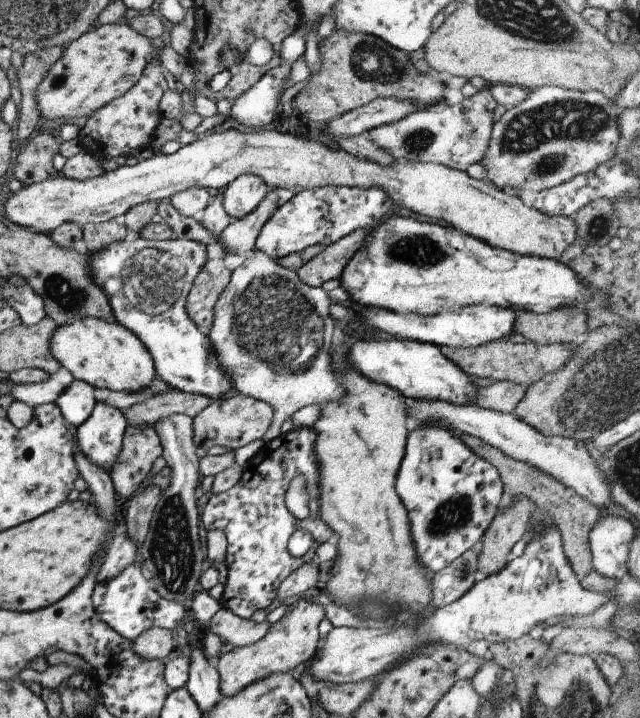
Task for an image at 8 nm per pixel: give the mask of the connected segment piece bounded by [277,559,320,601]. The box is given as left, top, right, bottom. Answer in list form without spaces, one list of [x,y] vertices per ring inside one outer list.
[[[316,559],[299,566],[292,574],[289,574],[278,589],[278,597],[282,601],[286,598],[298,598],[308,592],[320,580],[319,566]]]

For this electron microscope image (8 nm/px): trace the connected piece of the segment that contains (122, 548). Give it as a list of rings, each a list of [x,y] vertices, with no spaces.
[[[127,533],[115,534],[96,573],[97,584],[116,578],[122,574],[137,558],[137,548]]]

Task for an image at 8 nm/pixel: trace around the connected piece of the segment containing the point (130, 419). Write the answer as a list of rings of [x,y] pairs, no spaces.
[[[169,390],[167,393],[150,397],[147,401],[131,406],[123,413],[129,425],[153,426],[161,418],[173,414],[187,414],[195,417],[207,406],[210,406],[212,402],[214,400],[204,395]]]

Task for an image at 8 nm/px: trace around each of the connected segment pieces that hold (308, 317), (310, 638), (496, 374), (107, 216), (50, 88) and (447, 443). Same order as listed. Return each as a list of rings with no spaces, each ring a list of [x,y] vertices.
[[[252,250],[248,256],[245,256],[246,260],[240,268],[233,270],[229,285],[224,289],[224,292],[217,298],[214,307],[214,316],[212,324],[210,325],[209,333],[206,335],[211,342],[211,346],[215,350],[215,357],[219,360],[219,367],[225,372],[231,379],[233,388],[238,390],[241,395],[247,397],[254,397],[258,400],[267,402],[272,406],[274,414],[273,421],[270,428],[263,434],[263,440],[267,445],[272,445],[273,440],[276,440],[281,435],[280,428],[286,418],[290,418],[294,412],[300,410],[303,406],[309,404],[316,404],[316,406],[322,406],[329,402],[338,402],[343,394],[346,393],[344,387],[340,384],[337,376],[332,372],[331,364],[331,348],[332,346],[332,334],[334,334],[334,321],[328,308],[333,301],[330,300],[328,293],[321,287],[311,287],[304,284],[300,280],[296,271],[283,267],[278,261],[268,256],[265,252]]]
[[[300,598],[286,609],[282,618],[273,623],[259,641],[220,654],[217,669],[221,694],[233,697],[251,682],[271,676],[272,673],[298,674],[317,651],[320,640],[318,624],[324,620],[325,614],[326,605],[321,598]]]
[[[510,340],[494,341],[477,347],[453,349],[440,347],[442,354],[457,364],[466,374],[478,378],[491,378],[496,381],[512,381],[526,385],[538,382],[544,375],[557,371],[571,359],[572,351],[566,350],[562,343],[543,345],[535,343],[511,343]]]
[[[226,126],[216,129],[197,141],[181,147],[169,155],[154,154],[150,159],[137,163],[135,166],[123,165],[113,171],[106,171],[99,177],[79,181],[69,179],[57,173],[42,182],[23,185],[20,190],[8,197],[3,204],[6,220],[21,227],[32,228],[35,233],[52,232],[62,223],[75,222],[84,228],[90,223],[103,223],[124,214],[134,205],[148,201],[168,200],[177,192],[192,188],[204,187],[213,193],[222,191],[241,174],[252,173],[262,177],[262,180],[272,189],[290,188],[294,192],[312,190],[326,185],[337,187],[360,187],[371,189],[381,188],[392,199],[394,208],[406,208],[420,216],[442,220],[446,224],[461,230],[468,236],[480,239],[490,246],[504,249],[519,255],[535,256],[558,261],[577,237],[575,217],[548,216],[534,207],[528,207],[518,195],[501,191],[491,182],[472,178],[466,171],[451,169],[436,163],[422,161],[396,161],[393,165],[382,166],[373,160],[360,158],[346,152],[344,149],[334,149],[320,141],[302,138],[291,133],[282,133],[272,127],[254,129],[252,132],[240,132],[238,129]]]
[[[108,23],[86,31],[79,39],[72,41],[64,48],[62,56],[48,69],[36,91],[37,109],[40,119],[84,118],[95,110],[106,106],[111,100],[124,96],[141,77],[146,65],[154,58],[152,40],[136,32],[128,24]]]
[[[428,423],[410,430],[402,466],[396,478],[398,496],[402,498],[402,504],[412,524],[412,538],[416,542],[418,558],[432,574],[446,568],[468,549],[481,544],[506,495],[499,470],[470,450],[460,435],[448,427]]]

